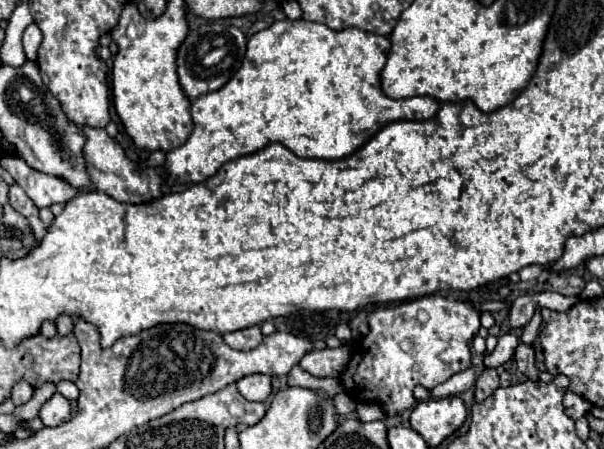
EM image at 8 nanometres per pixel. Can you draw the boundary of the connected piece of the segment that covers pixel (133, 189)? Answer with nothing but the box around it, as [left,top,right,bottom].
[81,126,161,204]

